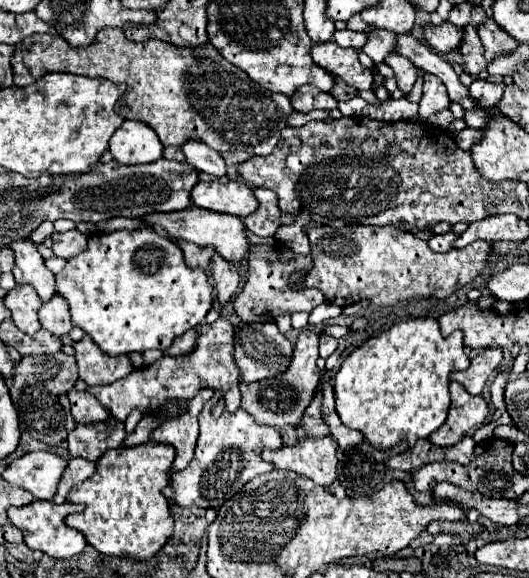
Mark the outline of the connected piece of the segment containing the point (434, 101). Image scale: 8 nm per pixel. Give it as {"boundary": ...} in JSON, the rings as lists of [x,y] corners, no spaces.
{"boundary":[[[423,75],[423,99],[419,103],[419,115],[421,119],[427,119],[429,115],[443,111],[451,105],[447,89],[443,81],[435,75]]]}

